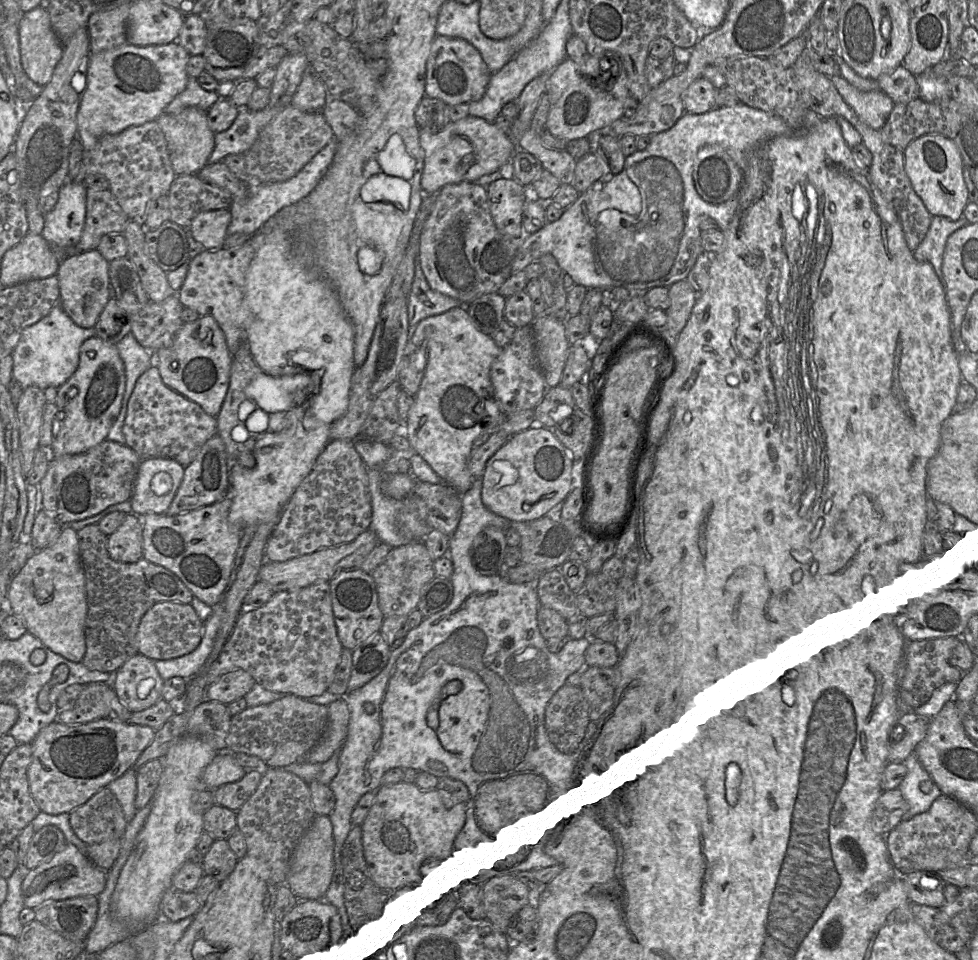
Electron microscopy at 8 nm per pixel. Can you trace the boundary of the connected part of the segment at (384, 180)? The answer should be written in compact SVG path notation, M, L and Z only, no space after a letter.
M379 173L370 177L360 188L365 203L389 202L406 211L410 203L411 186L407 180Z

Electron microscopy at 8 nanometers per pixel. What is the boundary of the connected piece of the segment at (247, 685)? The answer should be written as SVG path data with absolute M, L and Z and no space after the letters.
M237 669L219 677L208 686L206 698L213 702L228 705L245 695L252 689L256 681L245 670Z

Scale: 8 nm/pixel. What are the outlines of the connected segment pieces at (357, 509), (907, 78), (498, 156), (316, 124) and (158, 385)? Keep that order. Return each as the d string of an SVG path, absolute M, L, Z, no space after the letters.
M330 440L318 456L309 475L298 486L284 507L267 541L265 562L285 562L320 549L346 544L369 529L372 520L372 506L367 473L368 469L357 453L354 441Z
M903 65L898 66L892 72L882 74L876 82L880 90L885 92L894 104L906 104L919 98L916 76Z
M470 115L455 122L451 121L436 134L419 129L419 143L424 152L420 180L423 198L424 194L437 194L446 185L476 182L484 175L499 172L517 150L517 145L508 133L492 122Z
M287 105L259 133L247 151L226 156L222 162L247 186L284 182L293 178L321 149L334 140L321 112L306 112Z
M151 366L138 378L129 398L122 433L125 445L141 460L168 458L186 467L196 458L202 446L217 434L217 421L198 404L166 386L159 369Z

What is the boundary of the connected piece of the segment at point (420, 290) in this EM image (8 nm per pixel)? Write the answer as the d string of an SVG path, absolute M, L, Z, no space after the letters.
M417 256L415 274L408 295L408 325L416 326L427 317L442 314L461 305L463 303L458 299L434 291L430 287Z

